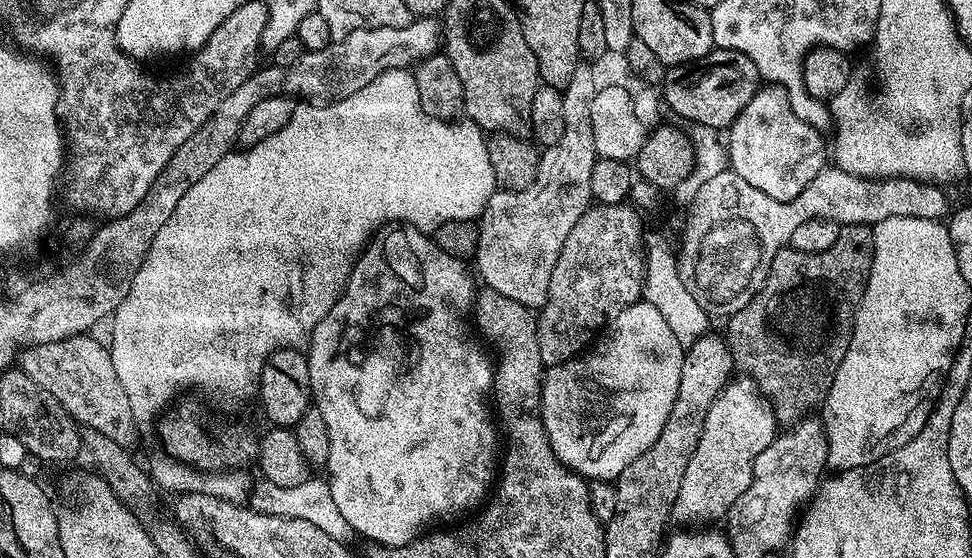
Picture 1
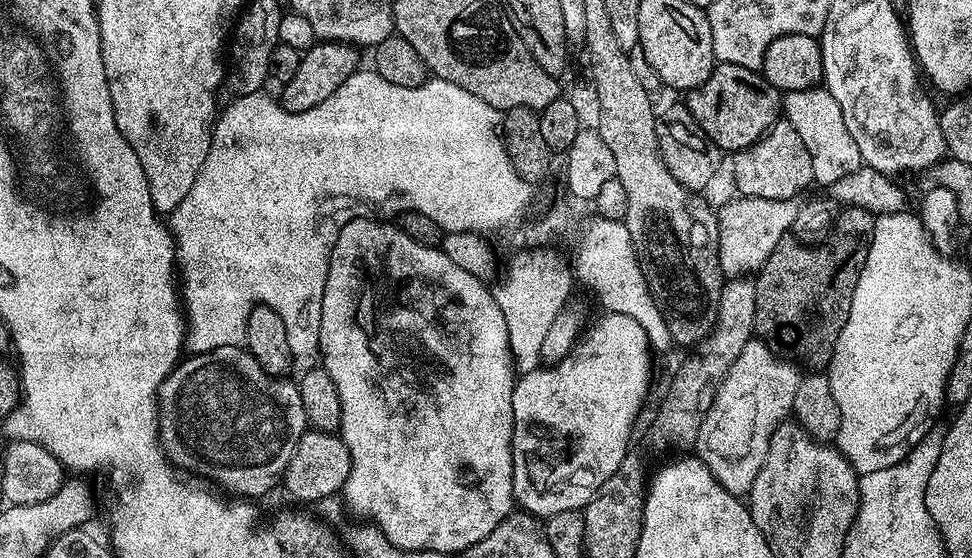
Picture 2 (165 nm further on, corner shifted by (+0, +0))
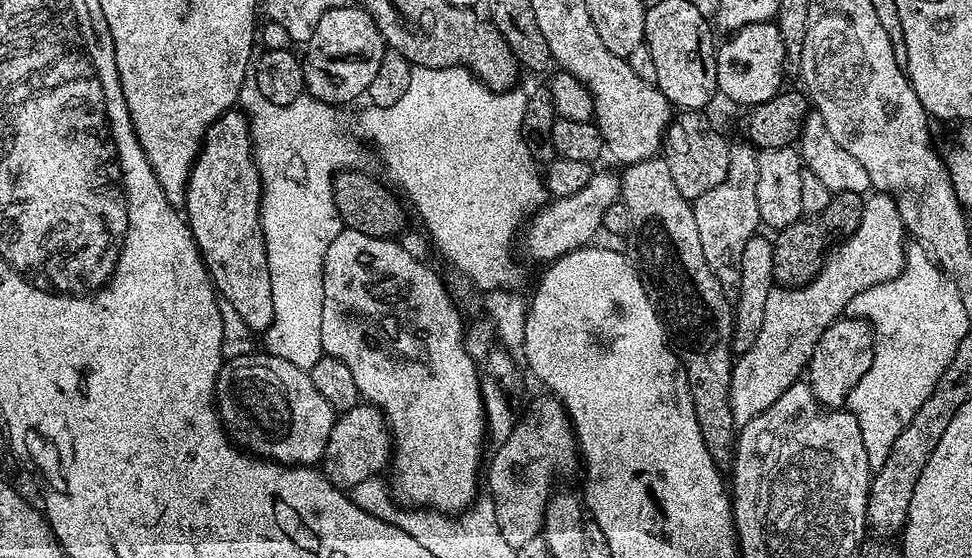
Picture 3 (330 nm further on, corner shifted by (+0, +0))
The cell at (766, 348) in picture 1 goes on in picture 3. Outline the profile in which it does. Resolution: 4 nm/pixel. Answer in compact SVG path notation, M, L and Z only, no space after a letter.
M840 190L833 195L830 206L826 206L826 210L822 210L817 216L798 219L790 226L779 229L775 233L772 245L773 281L786 288L799 288L802 284L809 284L820 273L820 267L824 264L830 249L852 236L854 230L858 230L862 222L864 202L865 197L861 193Z

